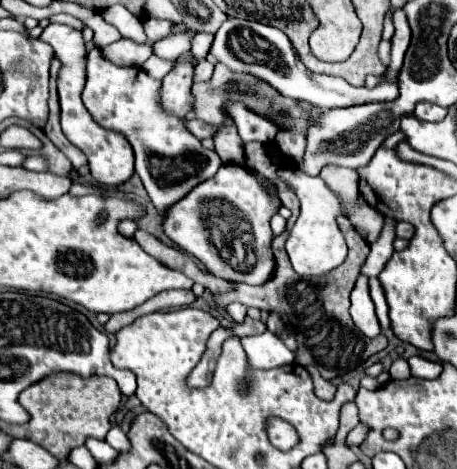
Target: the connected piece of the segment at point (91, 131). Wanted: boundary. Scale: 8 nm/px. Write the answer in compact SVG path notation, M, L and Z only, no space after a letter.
M51 23L43 31L41 39L53 47L55 57L61 61L61 69L59 69L59 77L57 77L57 91L59 91L59 103L61 103L61 129L65 133L65 137L87 155L89 169L91 169L91 175L95 181L99 181L101 185L111 185L111 187L117 187L117 185L129 181L133 175L131 145L127 143L127 139L121 133L99 127L81 103L81 93L85 85L85 63L87 63L85 61L87 49L85 49L81 31L77 31L69 25L63 25L63 23Z

